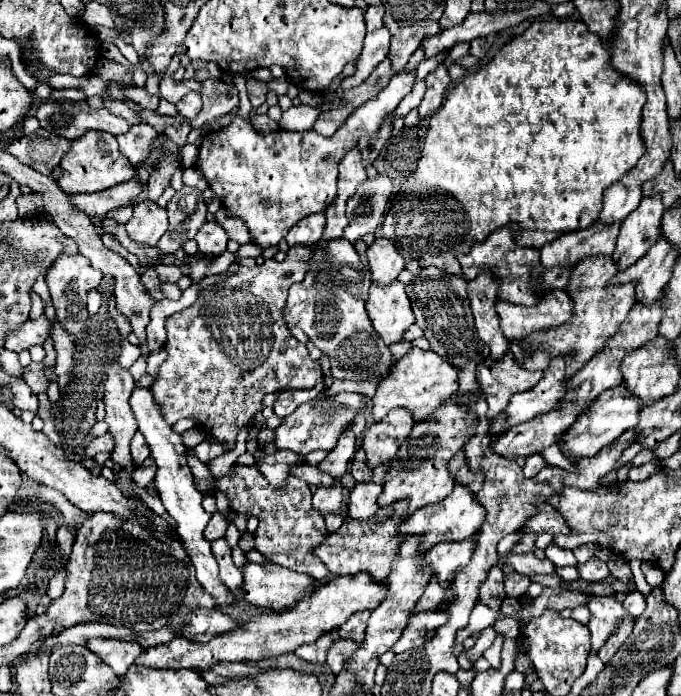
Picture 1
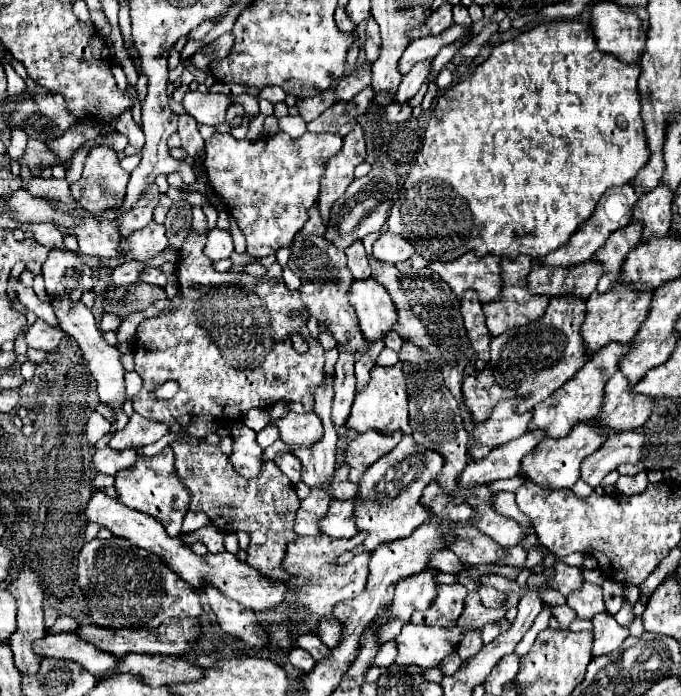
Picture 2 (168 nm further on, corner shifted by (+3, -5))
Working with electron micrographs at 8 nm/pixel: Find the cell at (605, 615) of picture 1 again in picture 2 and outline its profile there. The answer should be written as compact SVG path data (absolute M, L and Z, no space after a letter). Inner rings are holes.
M587 582L583 584L581 590L569 594L567 604L583 620L593 620L595 614L607 612L605 610L605 602L603 602L603 590L601 590L601 586L593 586L593 584L587 584Z

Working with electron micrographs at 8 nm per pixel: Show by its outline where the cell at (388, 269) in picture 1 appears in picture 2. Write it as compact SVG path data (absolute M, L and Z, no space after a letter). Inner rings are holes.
M383 232L379 236L379 240L373 244L371 256L385 264L397 264L399 260L409 260L409 256L413 256L413 252L415 252L413 246L405 238L401 238L399 234Z

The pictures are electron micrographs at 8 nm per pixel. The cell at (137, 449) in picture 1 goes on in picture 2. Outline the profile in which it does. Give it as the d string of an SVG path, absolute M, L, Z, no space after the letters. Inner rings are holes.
M101 448L93 454L93 462L95 462L97 472L111 474L111 476L115 476L119 470L133 466L133 460L137 460L137 450L117 452L111 448Z

